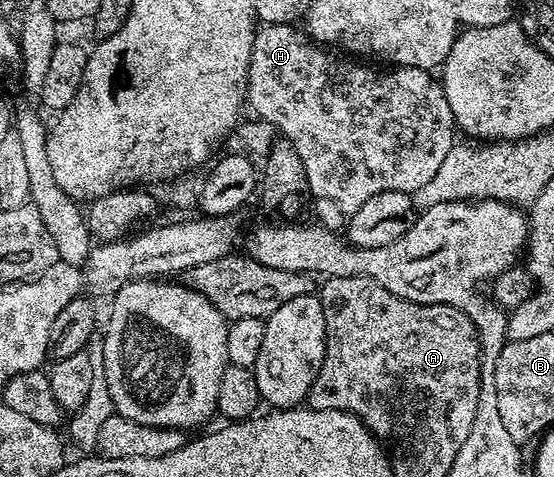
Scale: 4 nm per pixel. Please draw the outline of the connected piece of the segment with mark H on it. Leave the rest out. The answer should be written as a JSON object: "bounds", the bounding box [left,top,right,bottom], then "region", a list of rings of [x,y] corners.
{"bounds":[246,23,456,216],"region":[[[267,23],[259,26],[254,32],[254,48],[250,58],[250,76],[246,78],[246,93],[248,96],[248,107],[255,116],[264,121],[268,121],[274,126],[275,132],[281,138],[287,139],[296,149],[296,153],[302,162],[301,174],[304,178],[305,186],[311,191],[314,199],[332,201],[346,216],[356,213],[364,201],[376,197],[380,193],[389,191],[405,191],[413,193],[419,191],[431,177],[436,177],[436,172],[440,169],[444,157],[454,148],[456,142],[456,124],[452,117],[452,109],[448,105],[448,99],[444,97],[444,89],[437,78],[434,79],[429,70],[425,67],[394,67],[393,69],[382,69],[386,71],[373,71],[370,67],[361,67],[361,62],[341,63],[338,59],[333,59],[319,44],[315,43],[305,30],[289,23]]]}

